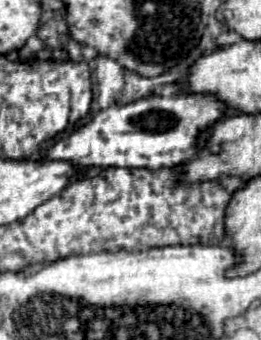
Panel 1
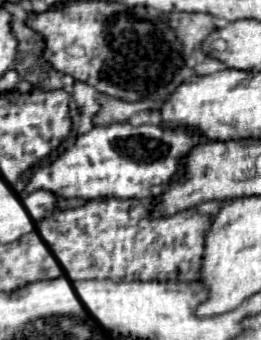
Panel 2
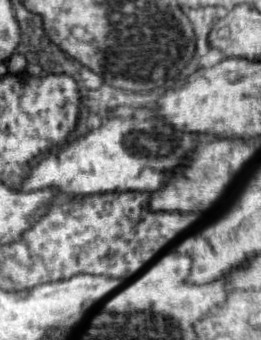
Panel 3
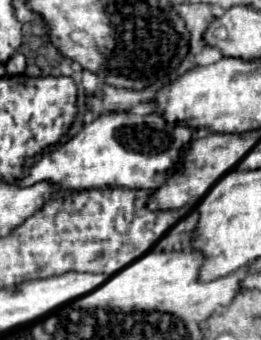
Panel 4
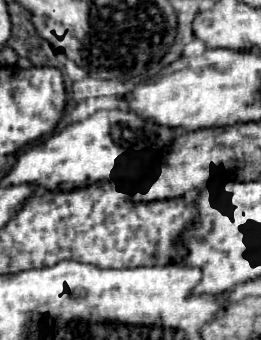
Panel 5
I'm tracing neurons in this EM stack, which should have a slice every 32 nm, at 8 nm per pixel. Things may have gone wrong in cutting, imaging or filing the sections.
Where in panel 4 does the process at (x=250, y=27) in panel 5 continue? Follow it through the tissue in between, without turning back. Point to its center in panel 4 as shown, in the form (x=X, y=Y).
(x=252, y=36)

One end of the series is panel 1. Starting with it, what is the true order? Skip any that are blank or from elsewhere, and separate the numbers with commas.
1, 2, 4, 3, 5

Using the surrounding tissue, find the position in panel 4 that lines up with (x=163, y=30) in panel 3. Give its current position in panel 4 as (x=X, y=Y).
(x=153, y=26)

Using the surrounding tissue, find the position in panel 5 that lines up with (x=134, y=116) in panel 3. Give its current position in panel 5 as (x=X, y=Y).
(x=119, y=107)

